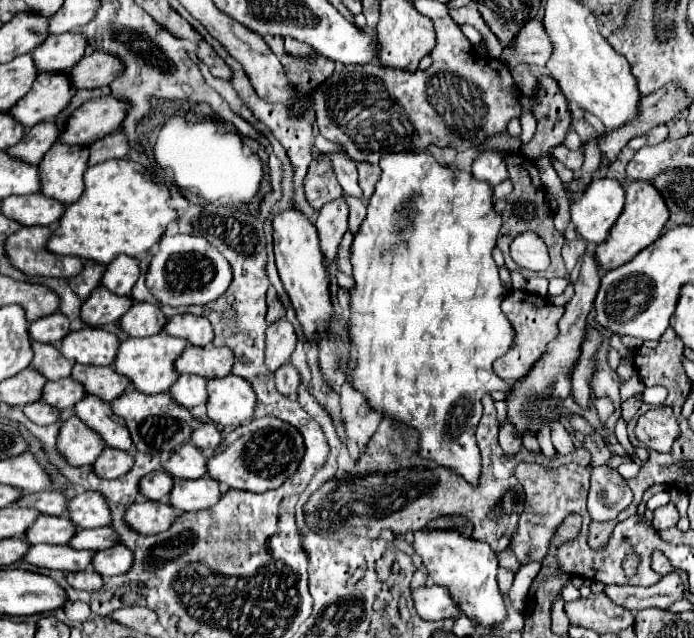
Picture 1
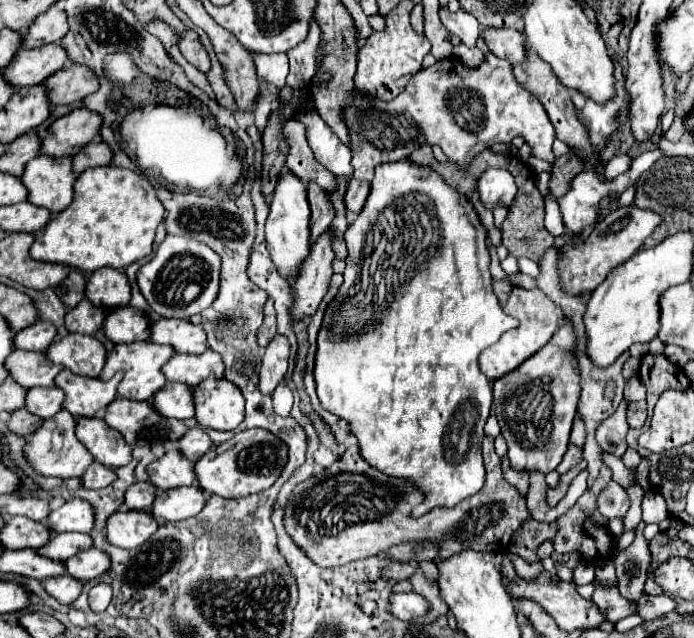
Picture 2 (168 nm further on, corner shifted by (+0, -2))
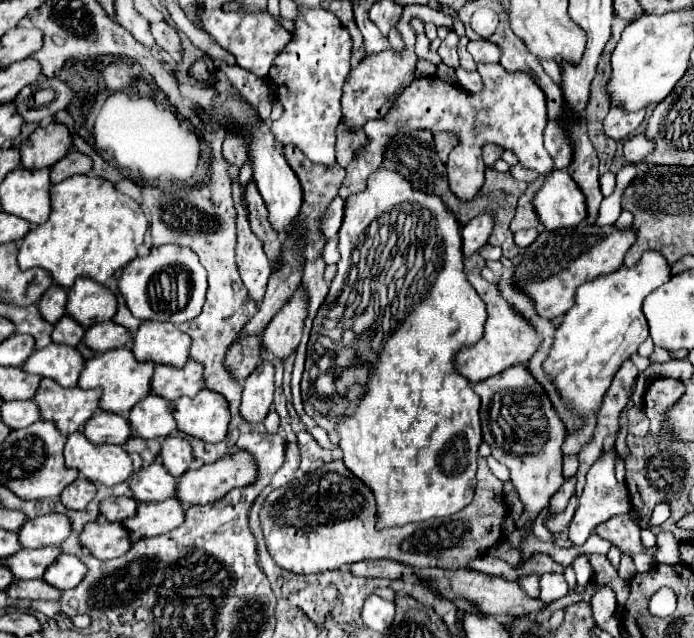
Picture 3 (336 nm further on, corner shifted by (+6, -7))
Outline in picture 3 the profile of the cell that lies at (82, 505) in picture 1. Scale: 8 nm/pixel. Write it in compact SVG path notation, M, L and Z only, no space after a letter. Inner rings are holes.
M45 514L27 520L19 530L19 540L23 548L43 548L59 546L71 534L71 522L61 514Z

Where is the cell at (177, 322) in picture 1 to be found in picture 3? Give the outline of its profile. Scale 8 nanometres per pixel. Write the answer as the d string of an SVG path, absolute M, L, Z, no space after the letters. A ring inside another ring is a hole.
M147 320L133 338L133 354L137 360L151 360L155 364L183 366L189 360L191 336L169 322Z

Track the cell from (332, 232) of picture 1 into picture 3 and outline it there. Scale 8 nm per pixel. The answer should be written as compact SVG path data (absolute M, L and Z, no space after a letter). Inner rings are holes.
M297 288L295 296L277 312L263 332L263 348L275 358L285 360L299 344L303 334L303 320L307 318L307 292Z

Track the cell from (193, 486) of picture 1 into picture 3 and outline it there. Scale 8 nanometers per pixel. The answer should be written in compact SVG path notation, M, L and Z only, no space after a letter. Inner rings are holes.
M177 498L163 500L159 504L139 504L137 514L133 518L127 518L123 526L139 536L159 536L175 526L183 524L185 520L185 508Z

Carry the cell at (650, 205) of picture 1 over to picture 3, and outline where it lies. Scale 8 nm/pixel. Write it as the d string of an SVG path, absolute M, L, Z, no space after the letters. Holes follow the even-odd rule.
M579 224L567 230L543 230L539 238L525 250L525 256L515 270L517 284L535 300L541 316L551 320L559 318L571 308L571 304L575 304L577 286L601 274L615 272L623 264L623 256L635 240L635 226L617 228L615 224L609 224L595 228Z

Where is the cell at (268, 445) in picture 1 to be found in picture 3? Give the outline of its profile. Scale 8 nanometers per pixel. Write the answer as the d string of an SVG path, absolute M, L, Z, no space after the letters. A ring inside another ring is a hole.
M237 450L233 454L223 456L221 460L213 464L203 464L201 468L187 470L179 478L179 488L177 488L177 500L183 506L193 506L193 504L211 504L215 500L221 500L231 488L243 488L249 486L257 480L257 464L251 452L247 450Z

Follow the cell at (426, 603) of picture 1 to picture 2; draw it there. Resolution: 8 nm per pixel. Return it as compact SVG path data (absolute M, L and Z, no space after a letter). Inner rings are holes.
M393 593L389 597L389 613L403 621L413 621L427 613L427 601L417 593Z

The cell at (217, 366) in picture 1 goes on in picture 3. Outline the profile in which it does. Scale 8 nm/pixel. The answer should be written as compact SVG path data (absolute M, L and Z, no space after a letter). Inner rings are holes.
M189 360L183 368L157 364L151 388L167 400L177 400L179 396L191 398L203 388L203 364L197 364L197 360Z

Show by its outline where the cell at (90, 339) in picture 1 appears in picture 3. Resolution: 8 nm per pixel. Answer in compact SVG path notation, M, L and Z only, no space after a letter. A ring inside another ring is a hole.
M49 344L43 350L35 350L23 368L31 374L53 378L65 388L73 388L77 386L83 364L85 358L77 348L67 348L65 344Z

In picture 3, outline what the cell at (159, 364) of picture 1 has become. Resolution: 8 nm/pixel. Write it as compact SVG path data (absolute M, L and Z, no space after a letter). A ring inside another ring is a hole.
M115 348L85 362L83 374L79 378L79 388L103 388L101 408L107 412L127 416L129 410L143 400L151 392L151 376L153 376L153 362L139 362L129 348Z

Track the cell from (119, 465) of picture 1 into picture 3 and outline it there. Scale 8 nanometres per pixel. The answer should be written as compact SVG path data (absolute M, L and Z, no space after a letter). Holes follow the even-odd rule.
M77 478L71 486L61 492L61 502L71 510L83 510L97 494L97 486L91 480Z

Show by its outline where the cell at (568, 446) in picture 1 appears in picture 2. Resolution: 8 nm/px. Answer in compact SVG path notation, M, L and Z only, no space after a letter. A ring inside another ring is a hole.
M569 445L567 453L565 453L565 457L563 457L563 463L557 467L557 471L563 475L563 473L567 473L569 469L573 469L577 463L581 463L581 459L583 459L583 455L581 455L581 453L575 453L573 445Z

